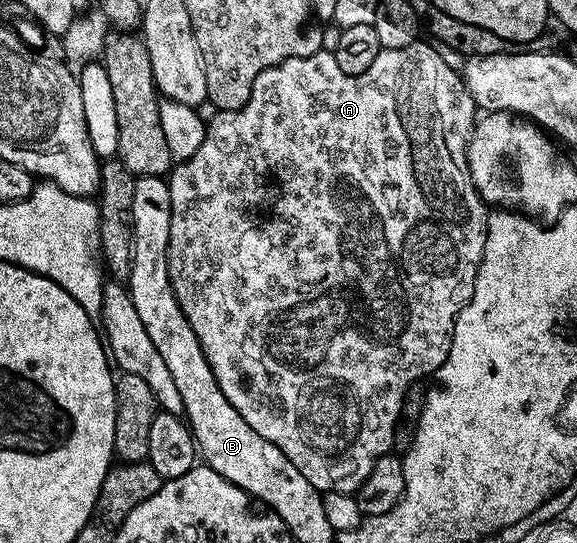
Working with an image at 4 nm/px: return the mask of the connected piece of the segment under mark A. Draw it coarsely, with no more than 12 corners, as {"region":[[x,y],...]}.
{"region":[[428,40],[256,75],[168,174],[244,423],[357,494],[484,255]]}

